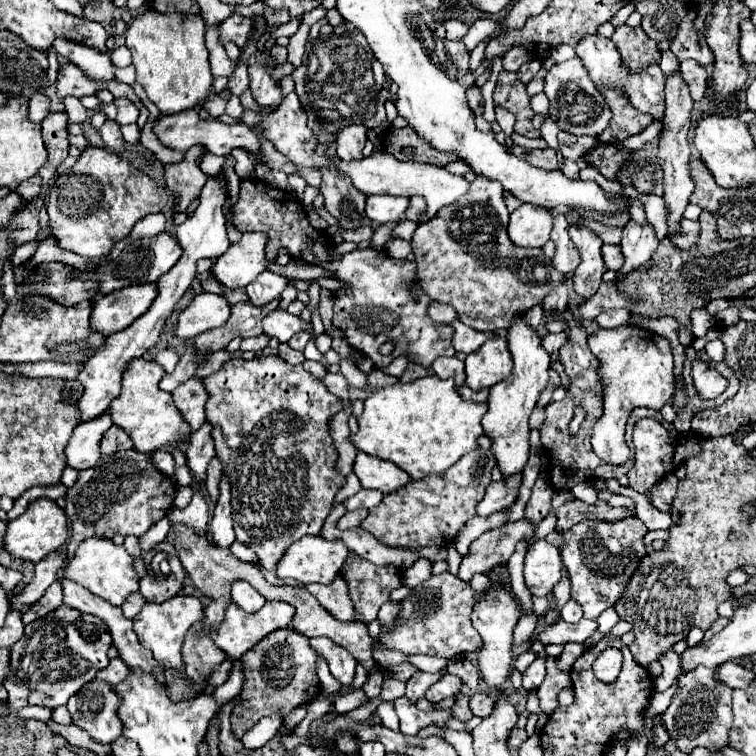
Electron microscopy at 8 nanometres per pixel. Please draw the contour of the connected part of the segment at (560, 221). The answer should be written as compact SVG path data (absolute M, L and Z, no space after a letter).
M564 215L554 217L554 229L552 229L550 239L556 245L556 253L554 253L554 259L552 259L554 267L562 273L572 275L574 269L578 267L578 263L580 263L580 253L578 253L578 249L574 247L572 239L568 235L568 223L566 223Z

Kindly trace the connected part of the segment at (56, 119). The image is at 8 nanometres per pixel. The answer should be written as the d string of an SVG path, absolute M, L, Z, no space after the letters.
M66 111L48 113L48 117L42 121L42 137L44 137L44 145L48 149L48 163L38 171L44 179L42 193L46 193L48 179L56 173L56 167L68 157L68 147L70 147L68 123L70 121L68 121Z

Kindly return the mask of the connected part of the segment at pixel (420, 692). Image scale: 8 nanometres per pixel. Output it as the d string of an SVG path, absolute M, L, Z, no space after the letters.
M416 673L408 683L406 683L406 697L410 699L412 705L416 705L416 701L424 699L424 693L428 691L428 687L432 683L436 683L440 679L440 673Z

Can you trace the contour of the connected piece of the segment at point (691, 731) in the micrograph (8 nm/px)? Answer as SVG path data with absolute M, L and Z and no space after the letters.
M698 665L696 669L682 675L678 679L678 691L674 693L670 707L664 711L666 731L670 733L670 737L676 739L678 749L684 753L690 753L692 747L696 745L702 745L712 751L728 745L728 729L732 725L732 711L730 711L732 689L716 681L714 673L716 667Z

